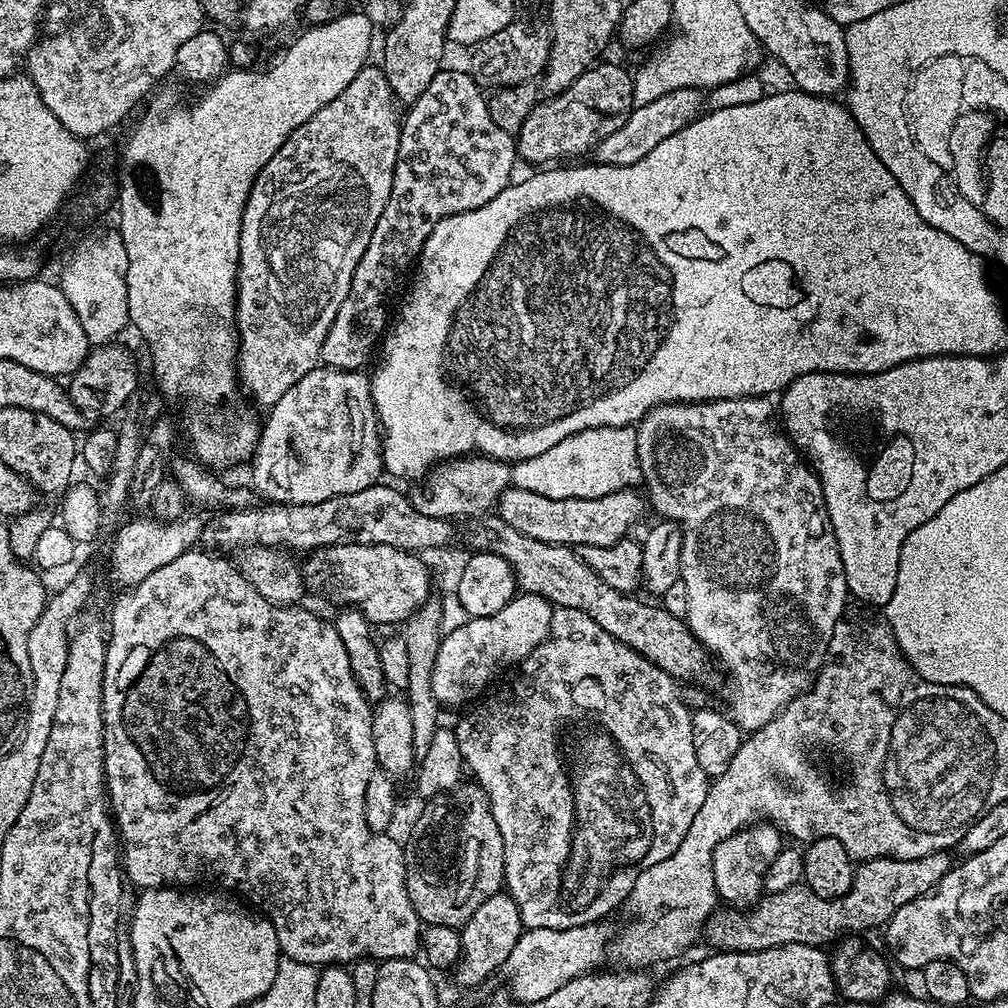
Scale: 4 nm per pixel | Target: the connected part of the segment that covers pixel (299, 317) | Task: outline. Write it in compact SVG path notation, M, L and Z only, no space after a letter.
M365 66L314 118L310 118L266 162L264 169L256 175L252 185L252 192L248 195L248 201L244 207L244 217L242 218L242 230L240 231L240 262L236 269L236 335L238 337L238 380L245 389L252 391L251 399L257 405L265 404L271 406L294 386L294 382L301 380L306 374L310 374L312 368L321 363L320 351L326 341L327 332L330 330L331 323L334 322L335 315L338 314L342 302L346 301L347 292L350 290L351 280L354 278L355 268L358 266L362 256L366 253L366 248L370 245L371 234L382 218L383 208L390 198L391 183L394 180L394 170L396 169L396 159L398 158L398 146L400 145L400 125L402 123L401 113L396 113L398 101L393 96L388 80L384 77L383 71L379 67Z

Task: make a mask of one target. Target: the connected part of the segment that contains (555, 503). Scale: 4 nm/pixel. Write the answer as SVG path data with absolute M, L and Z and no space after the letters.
M510 487L500 496L498 515L506 526L514 526L514 530L538 538L538 542L580 548L614 546L643 518L646 500L641 496L632 488L623 488L602 498L546 498L546 494L534 494L534 490Z

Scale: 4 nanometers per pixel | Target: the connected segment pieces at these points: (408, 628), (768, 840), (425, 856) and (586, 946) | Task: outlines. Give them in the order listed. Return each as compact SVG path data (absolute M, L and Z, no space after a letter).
M430 598L420 607L402 626L402 638L406 642L406 654L409 655L409 681L406 686L406 699L411 712L411 725L413 727L414 750L417 761L426 756L431 739L438 730L438 714L442 706L434 697L433 670L437 661L438 646L443 639L441 630L441 604L440 600Z
M757 822L730 838L718 842L714 850L714 886L716 895L731 907L741 910L755 905L765 891L764 878L782 847L782 833L775 823Z
M475 782L461 783L460 787L453 788L451 792L431 797L425 804L428 805L413 822L412 833L404 844L406 890L421 922L459 930L471 918L474 910L486 902L486 898L505 887L502 834L498 834L498 822L494 822L488 795Z
M597 922L594 924L583 924L582 926L574 926L573 928L563 928L562 930L546 930L545 928L529 928L520 933L520 937L518 938L518 942L514 942L514 950L510 950L510 958L506 958L506 962L504 963L502 969L502 976L505 976L508 979L508 985L506 985L507 991L510 993L511 999L513 1001L519 1002L521 1005L526 1005L532 1002L538 1002L539 999L546 999L550 996L550 994L554 993L554 991L559 990L570 982L572 979L576 979L584 973L591 973L593 970L599 969L600 963L603 962L604 956L606 960L606 953L610 948L610 941L614 936L614 928L611 928L608 925L608 922Z

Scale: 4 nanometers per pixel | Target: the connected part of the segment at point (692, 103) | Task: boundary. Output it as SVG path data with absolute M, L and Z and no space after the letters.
M699 88L674 90L672 93L662 94L660 98L654 99L654 102L649 102L646 106L634 107L629 117L626 118L625 124L619 126L614 134L602 138L600 144L594 149L595 163L630 166L646 158L646 154L650 154L650 150L654 150L658 142L670 138L670 134L678 134L678 130L692 123L697 116L701 115L701 112L702 92Z

